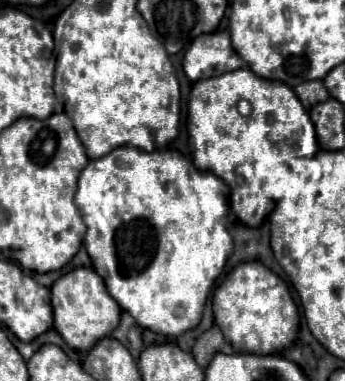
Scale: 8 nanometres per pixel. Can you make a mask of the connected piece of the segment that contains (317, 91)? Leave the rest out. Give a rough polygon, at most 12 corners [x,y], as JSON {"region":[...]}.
{"region":[[306,81],[294,87],[306,109],[328,99],[322,81]]}

